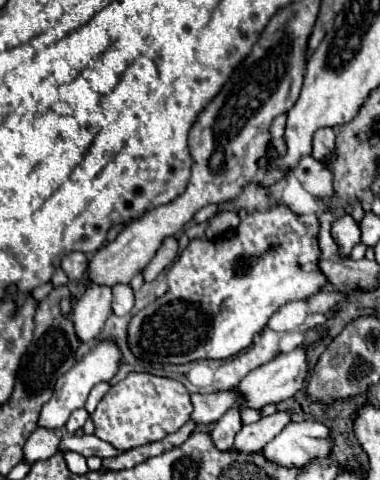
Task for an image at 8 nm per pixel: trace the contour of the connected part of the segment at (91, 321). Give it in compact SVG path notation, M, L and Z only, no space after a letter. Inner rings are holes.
M90 285L86 289L86 293L80 297L80 301L76 303L74 329L76 329L76 335L82 343L92 343L100 335L104 321L112 313L110 301L112 301L110 287Z

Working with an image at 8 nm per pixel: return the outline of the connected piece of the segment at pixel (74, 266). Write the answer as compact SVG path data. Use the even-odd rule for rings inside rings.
M72 251L68 255L64 255L62 259L62 269L64 273L72 279L72 281L82 281L84 279L84 273L86 273L86 267L88 267L88 259L82 251Z

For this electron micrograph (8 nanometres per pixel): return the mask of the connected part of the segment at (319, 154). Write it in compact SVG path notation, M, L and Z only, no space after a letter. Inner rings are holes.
M324 127L324 129L320 129L320 131L316 131L316 135L314 135L314 145L312 145L312 157L316 159L316 161L328 161L330 159L330 155L334 153L334 149L336 149L336 143L334 143L334 139L336 139L336 135L334 135L334 131L330 129L330 127Z

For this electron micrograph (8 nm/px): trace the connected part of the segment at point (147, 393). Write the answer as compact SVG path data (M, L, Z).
M134 371L134 373L128 373L124 381L118 381L116 385L110 387L110 391L102 397L100 405L96 407L96 411L90 417L96 425L94 435L98 439L110 443L118 451L128 451L128 449L138 447L138 445L160 441L162 437L178 431L190 419L190 415L192 415L190 393L180 381L170 379L170 377L158 377L158 375L152 375L152 373L136 373Z

